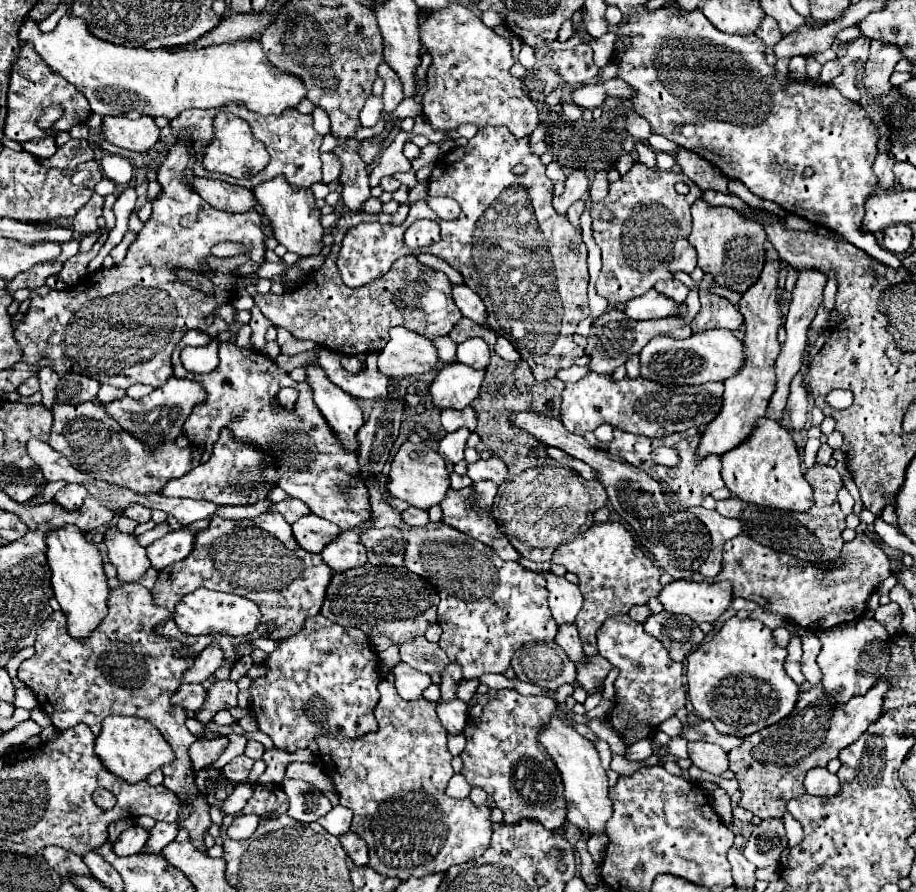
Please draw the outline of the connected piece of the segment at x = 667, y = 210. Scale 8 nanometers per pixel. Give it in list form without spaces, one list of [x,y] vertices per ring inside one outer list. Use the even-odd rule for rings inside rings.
[[[638,162],[618,182],[612,182],[608,196],[602,202],[590,206],[594,240],[602,250],[602,270],[596,280],[596,292],[604,296],[610,304],[624,304],[636,296],[646,294],[658,280],[670,280],[678,270],[690,274],[696,268],[696,250],[688,242],[690,224],[692,224],[690,206],[700,198],[702,198],[702,190],[698,190],[698,186],[694,186],[694,182],[690,182],[690,178],[686,178],[682,172],[652,170]],[[678,182],[684,182],[688,186],[688,194],[676,192]],[[602,208],[612,210],[616,214],[616,220],[602,222],[598,216]]]

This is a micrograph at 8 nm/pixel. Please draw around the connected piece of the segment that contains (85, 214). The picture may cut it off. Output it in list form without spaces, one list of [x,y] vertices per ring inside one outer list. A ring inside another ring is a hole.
[[[94,194],[90,198],[90,202],[83,206],[74,218],[46,220],[46,226],[64,226],[64,228],[80,232],[80,234],[95,232],[97,231],[96,218],[102,214],[102,208],[104,208],[104,198]]]

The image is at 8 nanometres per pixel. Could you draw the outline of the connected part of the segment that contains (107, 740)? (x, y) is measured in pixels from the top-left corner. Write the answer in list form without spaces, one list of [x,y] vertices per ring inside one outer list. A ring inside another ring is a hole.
[[[130,716],[106,718],[102,724],[102,732],[96,738],[94,752],[108,772],[112,772],[114,776],[122,778],[128,784],[146,780],[146,776],[150,772],[154,772],[174,760],[174,752],[170,750],[170,744],[162,738],[158,728],[154,728],[150,722],[146,722],[142,718],[130,718]]]

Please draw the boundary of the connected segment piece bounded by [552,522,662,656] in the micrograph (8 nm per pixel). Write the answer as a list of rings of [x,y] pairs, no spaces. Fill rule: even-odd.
[[[618,522],[594,524],[576,540],[562,544],[552,554],[554,564],[562,564],[568,572],[578,576],[578,588],[584,594],[584,606],[578,612],[574,624],[578,626],[582,648],[588,656],[598,652],[596,632],[606,618],[628,614],[634,604],[648,604],[648,600],[660,594],[660,570],[644,556],[642,548],[634,542],[632,534]]]

